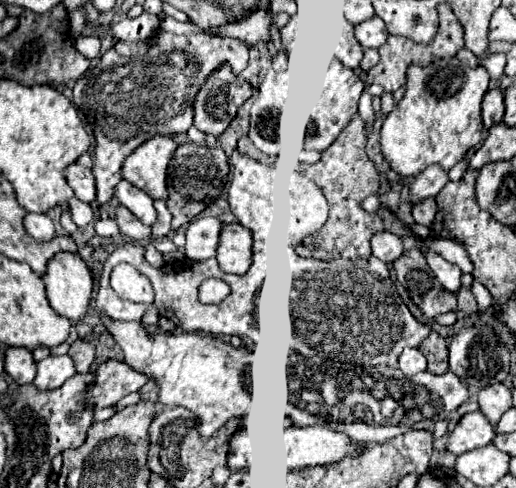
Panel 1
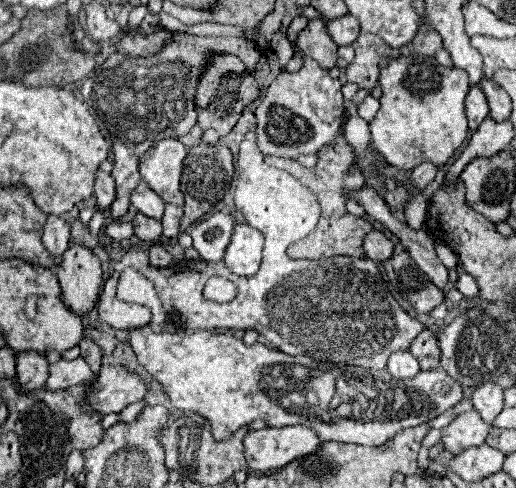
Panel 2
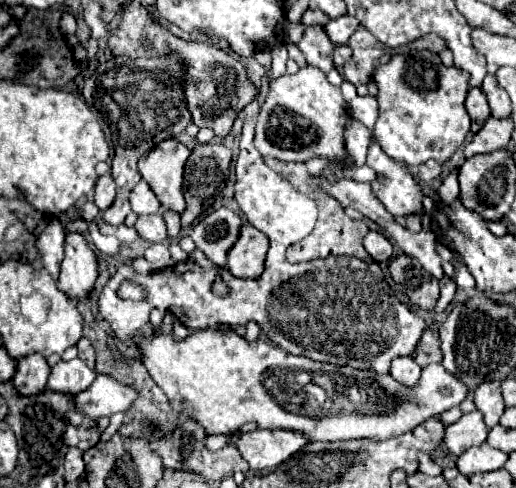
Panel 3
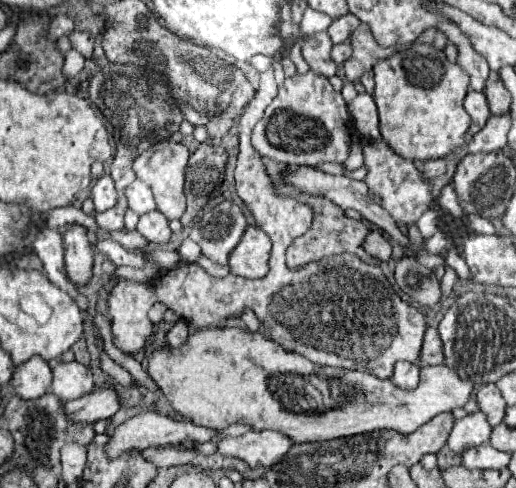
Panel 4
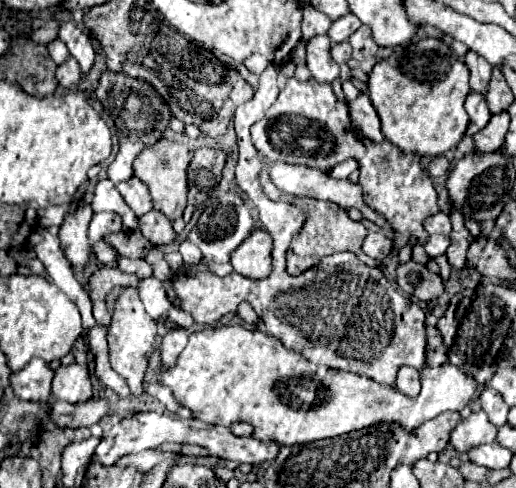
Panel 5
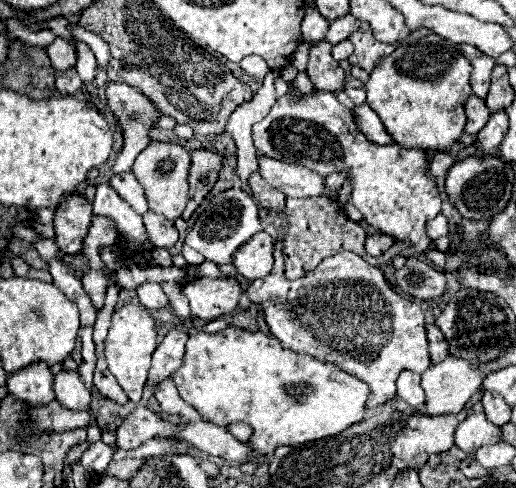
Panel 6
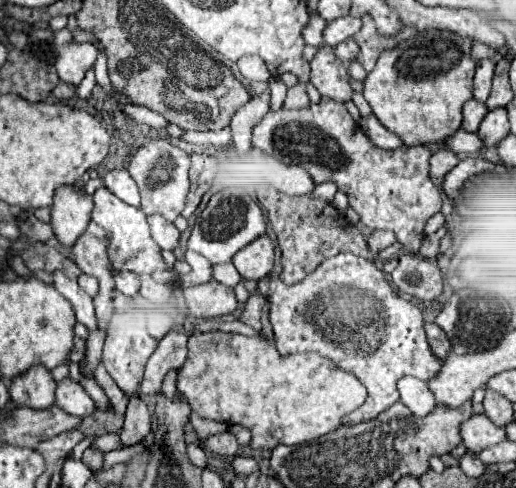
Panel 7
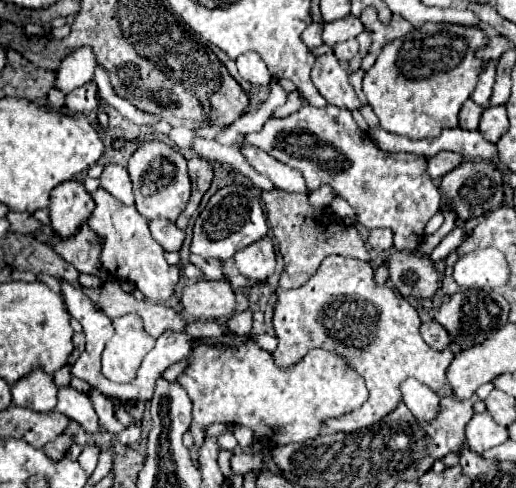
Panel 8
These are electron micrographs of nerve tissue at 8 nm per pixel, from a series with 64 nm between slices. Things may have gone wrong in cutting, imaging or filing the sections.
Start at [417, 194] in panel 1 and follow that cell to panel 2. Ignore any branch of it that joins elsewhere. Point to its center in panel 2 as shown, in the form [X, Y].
[423, 176]

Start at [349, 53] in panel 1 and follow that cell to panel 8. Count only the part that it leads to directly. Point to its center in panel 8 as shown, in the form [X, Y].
[330, 78]

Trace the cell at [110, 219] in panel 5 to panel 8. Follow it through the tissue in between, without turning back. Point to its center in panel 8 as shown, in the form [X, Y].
[82, 250]

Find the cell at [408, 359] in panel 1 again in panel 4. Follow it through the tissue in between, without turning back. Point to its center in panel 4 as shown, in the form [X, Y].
[406, 377]

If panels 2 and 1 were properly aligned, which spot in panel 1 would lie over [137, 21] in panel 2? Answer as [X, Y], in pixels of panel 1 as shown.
[133, 21]

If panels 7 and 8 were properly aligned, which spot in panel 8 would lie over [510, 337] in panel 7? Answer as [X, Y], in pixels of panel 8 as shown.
[510, 337]

